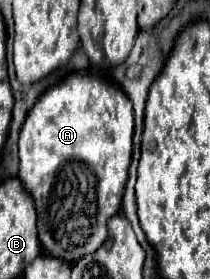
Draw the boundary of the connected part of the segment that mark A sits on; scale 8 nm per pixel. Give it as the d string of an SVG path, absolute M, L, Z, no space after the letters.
M72 72L58 84L48 89L44 95L40 95L40 99L34 103L34 107L30 109L24 127L20 131L20 141L18 141L18 159L20 159L20 167L18 167L18 179L22 181L26 193L30 193L30 197L34 199L36 205L36 213L38 213L38 237L42 247L56 259L62 259L66 263L74 263L80 257L84 257L86 253L96 251L108 233L108 219L114 217L120 211L122 205L122 195L124 195L124 187L128 181L128 167L130 167L130 159L132 159L132 133L134 133L134 113L132 113L132 101L126 97L126 93L112 85L106 83L104 79L100 79L89 72Z

